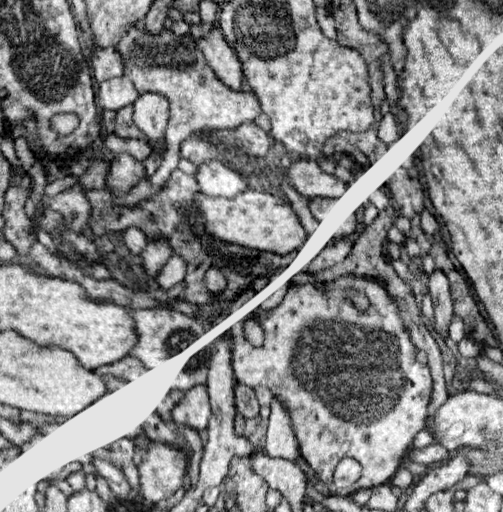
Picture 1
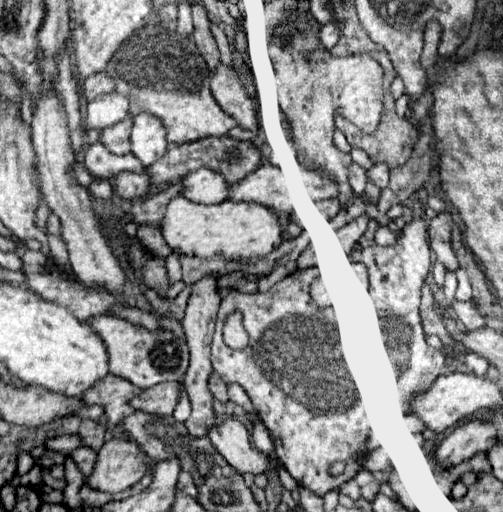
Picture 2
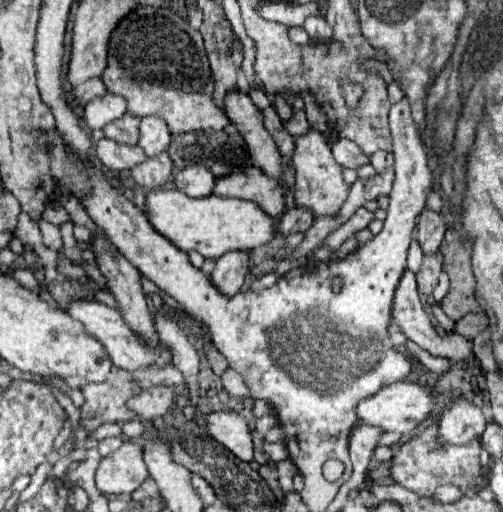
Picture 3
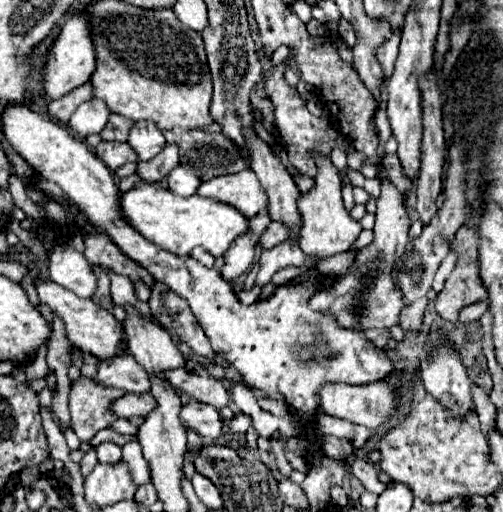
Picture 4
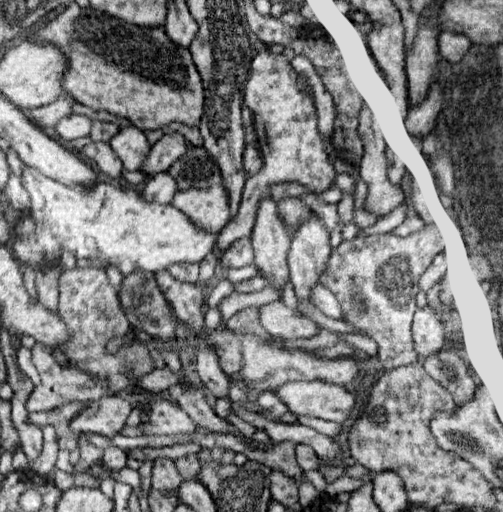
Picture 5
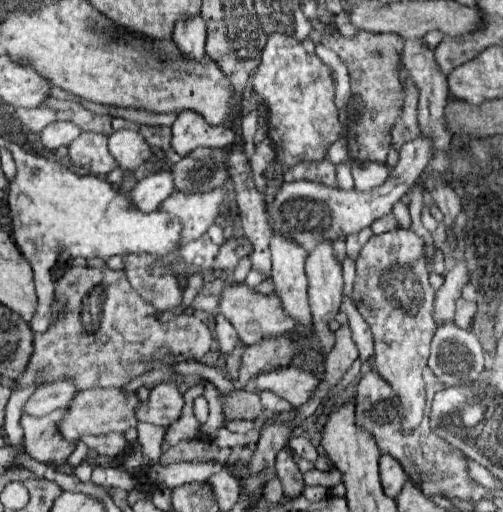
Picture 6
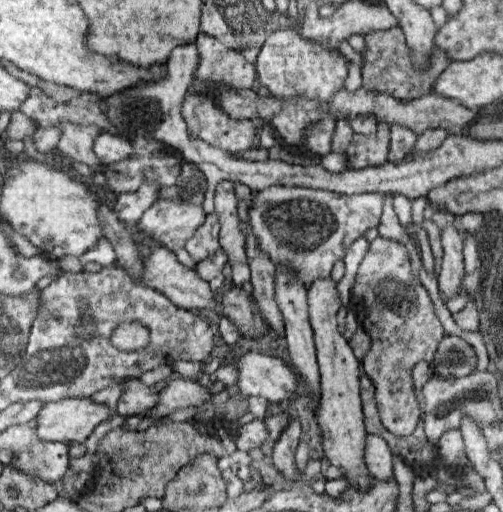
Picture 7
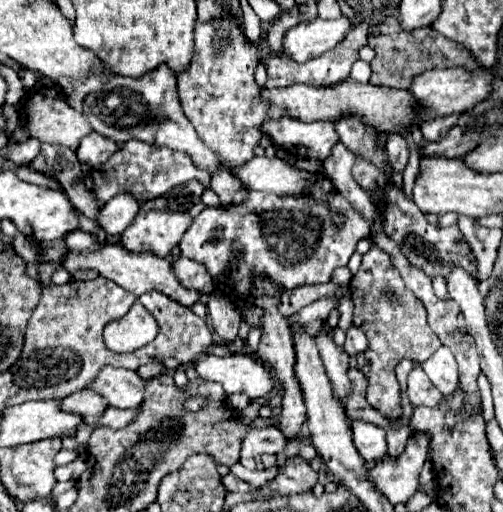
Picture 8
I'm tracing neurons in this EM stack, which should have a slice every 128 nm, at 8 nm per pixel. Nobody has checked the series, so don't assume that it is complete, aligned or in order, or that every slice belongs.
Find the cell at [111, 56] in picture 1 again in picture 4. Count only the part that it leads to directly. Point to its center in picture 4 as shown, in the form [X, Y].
[61, 109]

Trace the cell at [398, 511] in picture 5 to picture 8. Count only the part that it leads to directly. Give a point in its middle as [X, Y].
[370, 439]

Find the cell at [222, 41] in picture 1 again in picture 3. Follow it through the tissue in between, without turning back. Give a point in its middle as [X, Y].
[239, 107]

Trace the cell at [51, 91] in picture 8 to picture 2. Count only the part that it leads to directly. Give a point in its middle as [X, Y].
[104, 165]

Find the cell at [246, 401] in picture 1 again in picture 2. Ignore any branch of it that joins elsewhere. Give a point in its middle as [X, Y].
[219, 387]

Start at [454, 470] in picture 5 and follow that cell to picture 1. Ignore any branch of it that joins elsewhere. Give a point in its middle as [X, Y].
[441, 505]

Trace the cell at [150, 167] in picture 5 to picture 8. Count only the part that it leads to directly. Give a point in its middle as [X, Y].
[219, 94]

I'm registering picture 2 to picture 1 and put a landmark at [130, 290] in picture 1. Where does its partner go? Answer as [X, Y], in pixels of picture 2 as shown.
[122, 302]

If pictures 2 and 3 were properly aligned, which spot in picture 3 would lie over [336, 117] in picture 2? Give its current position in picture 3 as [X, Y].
[329, 120]

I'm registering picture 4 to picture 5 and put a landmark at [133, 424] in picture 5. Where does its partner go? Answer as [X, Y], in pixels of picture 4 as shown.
[147, 417]

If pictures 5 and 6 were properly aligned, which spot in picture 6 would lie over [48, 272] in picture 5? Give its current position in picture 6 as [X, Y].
[60, 266]

